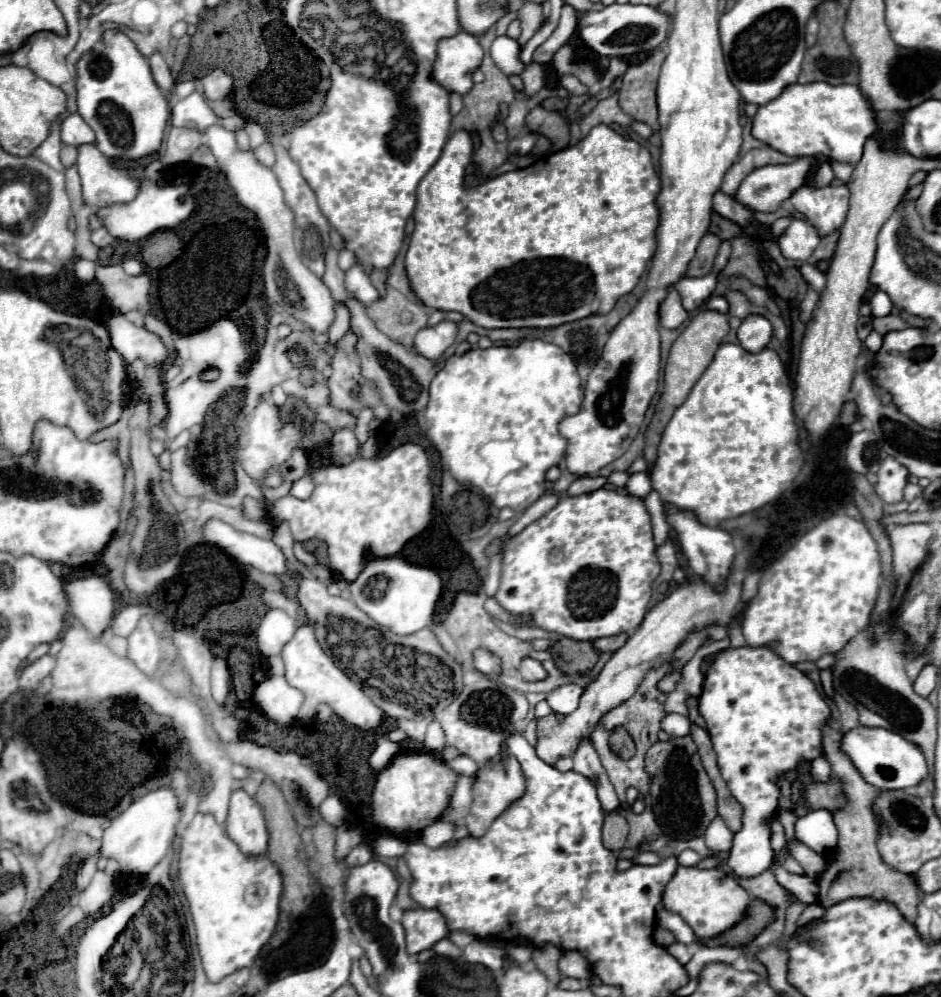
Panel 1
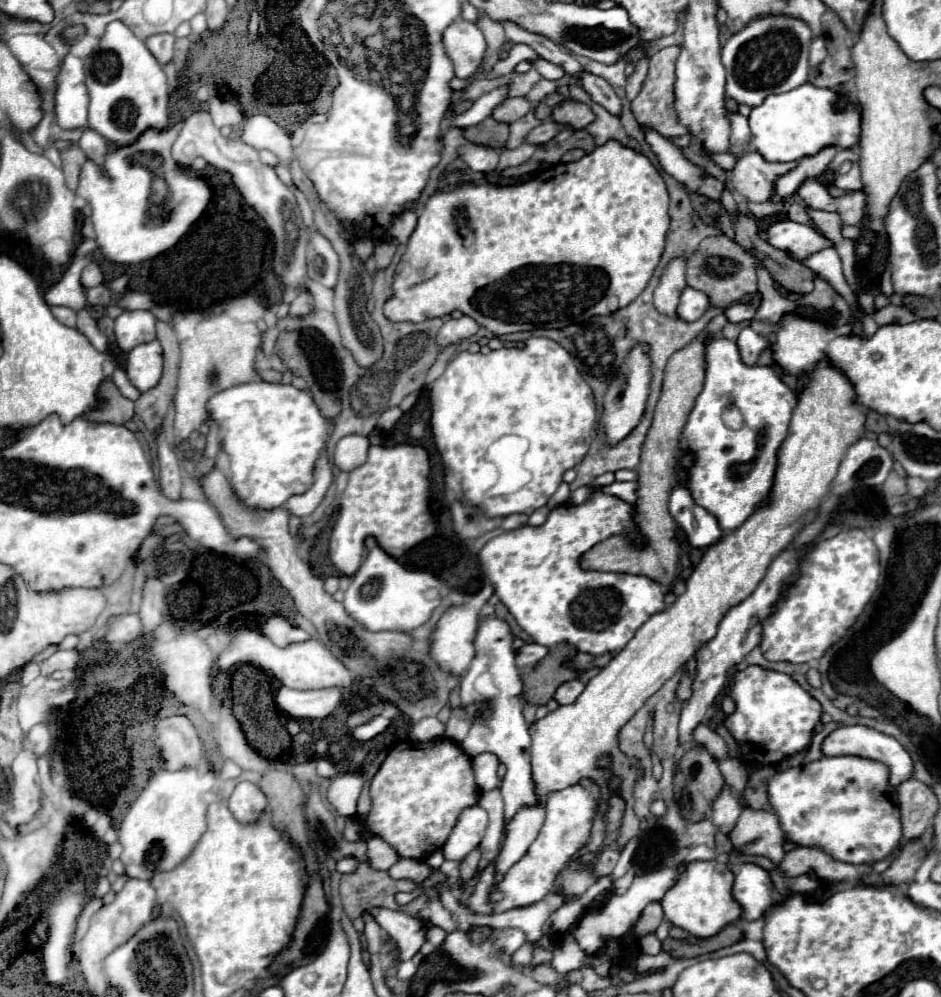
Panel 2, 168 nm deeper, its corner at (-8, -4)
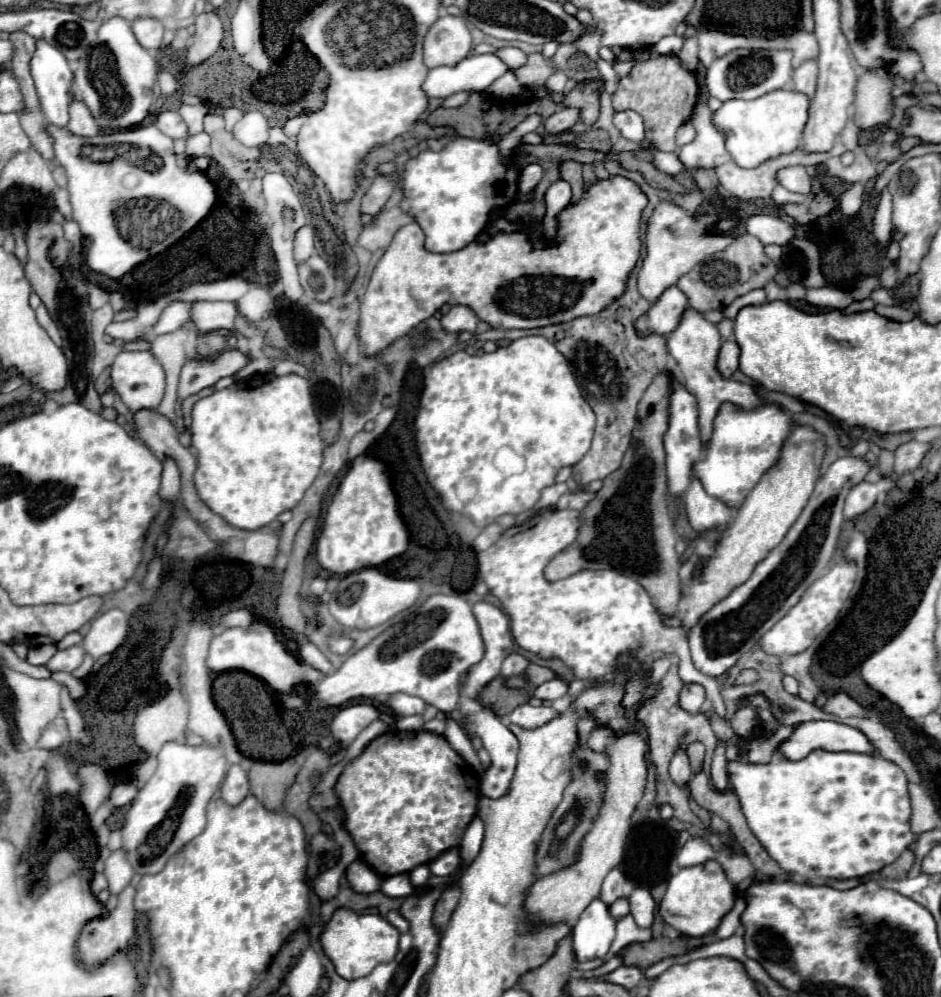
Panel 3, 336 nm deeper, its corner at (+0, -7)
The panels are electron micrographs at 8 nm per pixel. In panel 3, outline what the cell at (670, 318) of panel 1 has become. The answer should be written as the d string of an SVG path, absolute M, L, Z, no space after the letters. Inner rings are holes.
M661 201L647 223L647 239L645 239L645 259L637 271L637 289L649 301L657 301L657 297L671 285L677 283L681 275L691 271L699 261L707 255L723 251L727 245L733 243L733 235L707 235L707 229L717 223L717 215L691 215L685 209L677 207L675 203Z

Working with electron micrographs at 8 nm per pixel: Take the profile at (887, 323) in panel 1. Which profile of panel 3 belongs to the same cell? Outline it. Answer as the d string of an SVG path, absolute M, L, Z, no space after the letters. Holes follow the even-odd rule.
M877 305L875 311L887 319L895 319L895 321L909 321L909 319L915 319L917 313L915 311L903 311L901 307L883 307L883 305Z

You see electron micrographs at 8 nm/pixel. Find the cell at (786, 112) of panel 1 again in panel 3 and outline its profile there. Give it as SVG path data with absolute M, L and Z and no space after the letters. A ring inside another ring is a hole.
M773 91L753 101L731 99L713 111L713 125L723 135L733 161L745 169L757 167L767 159L791 153L801 145L801 131L807 123L809 97L797 91Z

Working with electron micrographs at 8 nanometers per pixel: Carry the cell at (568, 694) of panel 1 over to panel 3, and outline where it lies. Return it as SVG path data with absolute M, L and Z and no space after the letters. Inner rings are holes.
M549 679L543 685L533 689L533 697L541 699L541 701L555 701L559 697L563 697L567 693L567 683L563 683L561 679Z

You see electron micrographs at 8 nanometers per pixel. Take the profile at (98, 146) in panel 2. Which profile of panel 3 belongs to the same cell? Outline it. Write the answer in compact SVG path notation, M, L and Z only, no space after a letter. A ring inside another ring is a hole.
M73 99L69 103L69 125L67 129L81 137L93 137L99 133L99 125L95 117L89 113L89 107L81 99Z

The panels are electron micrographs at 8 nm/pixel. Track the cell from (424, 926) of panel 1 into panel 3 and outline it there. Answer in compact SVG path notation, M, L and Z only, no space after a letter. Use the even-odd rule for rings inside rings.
M341 907L333 913L329 923L323 925L319 943L323 947L323 953L335 965L337 975L349 981L357 977L367 977L377 965L393 961L399 943L399 931L381 915L357 913L353 909Z

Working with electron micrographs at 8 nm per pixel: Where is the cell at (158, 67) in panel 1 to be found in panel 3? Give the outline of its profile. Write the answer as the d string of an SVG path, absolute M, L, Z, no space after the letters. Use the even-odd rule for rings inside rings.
M139 17L137 21L133 21L133 33L145 49L157 51L159 45L161 45L165 27L163 27L161 21L157 21L153 17Z

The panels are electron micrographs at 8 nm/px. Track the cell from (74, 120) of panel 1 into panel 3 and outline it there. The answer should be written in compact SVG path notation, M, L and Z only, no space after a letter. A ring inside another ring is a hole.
M37 39L35 53L29 61L29 69L31 69L31 77L35 81L35 89L37 89L41 111L43 111L45 119L57 127L65 127L69 121L69 103L73 101L73 95L71 95L73 71L69 67L65 55L61 51L53 49L53 45L49 45L45 39Z

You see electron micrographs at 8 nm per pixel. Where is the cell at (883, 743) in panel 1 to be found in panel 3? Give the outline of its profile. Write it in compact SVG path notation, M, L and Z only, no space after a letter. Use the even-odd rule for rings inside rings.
M805 721L793 725L793 733L777 747L777 753L789 761L799 761L815 749L875 753L859 729L835 721Z

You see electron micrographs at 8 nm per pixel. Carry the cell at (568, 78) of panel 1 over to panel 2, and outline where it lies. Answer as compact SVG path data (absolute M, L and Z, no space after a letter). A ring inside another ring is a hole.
M543 58L535 60L535 62L533 62L533 68L535 68L543 78L547 78L547 80L559 80L559 78L565 76L565 70L561 70L561 66L557 66L557 64L553 64L553 62L547 62L547 60L543 60Z

